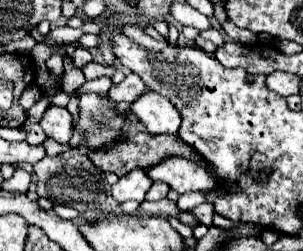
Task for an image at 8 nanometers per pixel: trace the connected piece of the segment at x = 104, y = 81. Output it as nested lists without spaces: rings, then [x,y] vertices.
[[[101,77],[95,80],[86,81],[80,89],[76,91],[76,96],[80,93],[94,92],[98,95],[108,94],[111,87],[111,79],[108,77]]]

